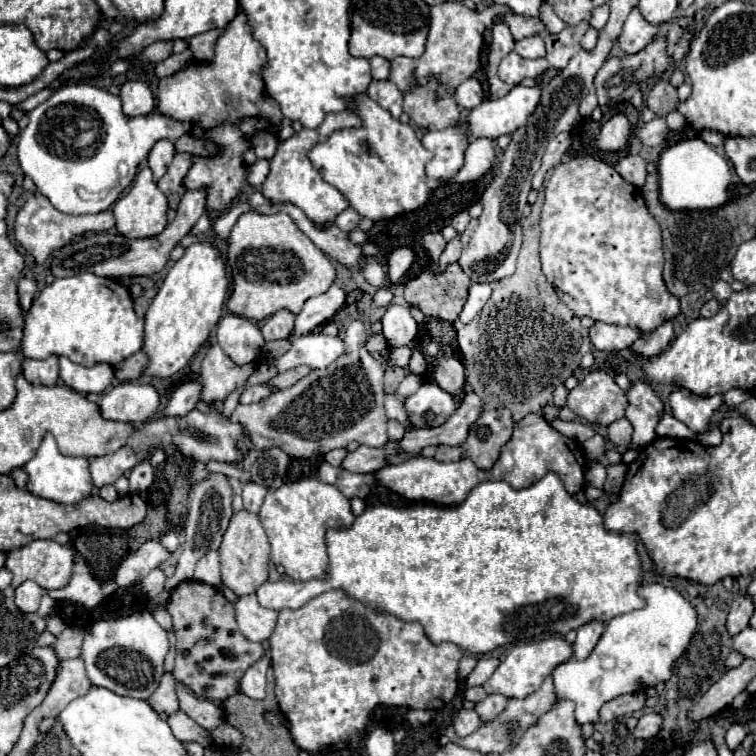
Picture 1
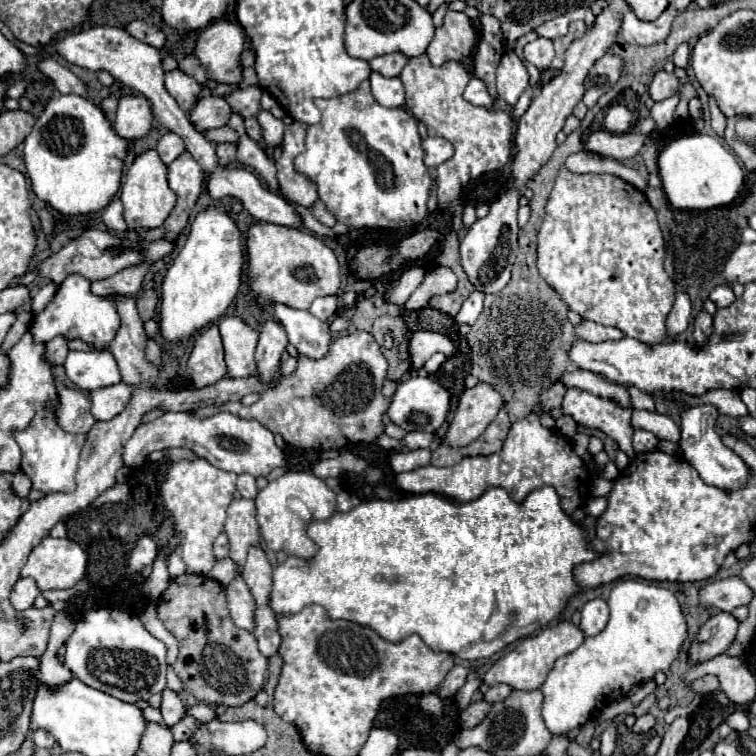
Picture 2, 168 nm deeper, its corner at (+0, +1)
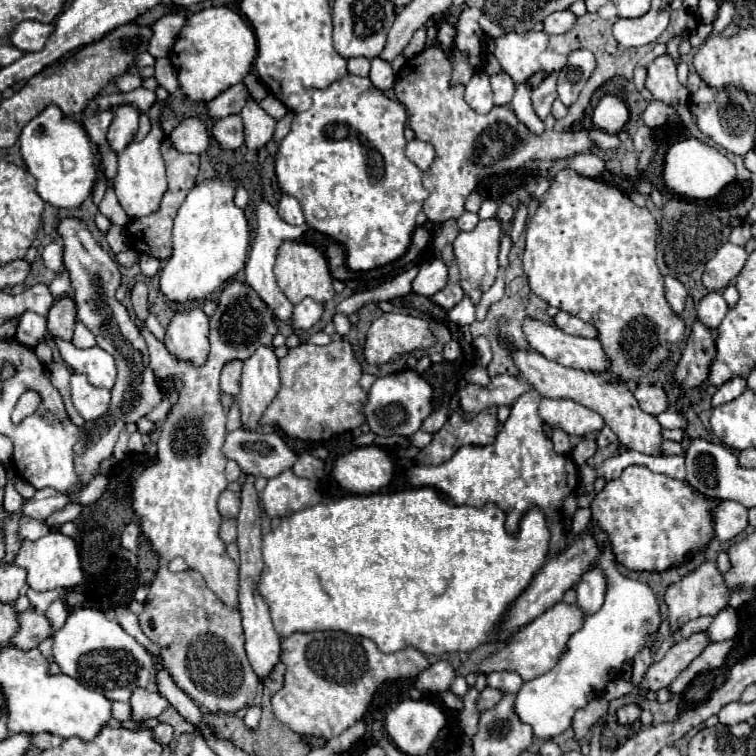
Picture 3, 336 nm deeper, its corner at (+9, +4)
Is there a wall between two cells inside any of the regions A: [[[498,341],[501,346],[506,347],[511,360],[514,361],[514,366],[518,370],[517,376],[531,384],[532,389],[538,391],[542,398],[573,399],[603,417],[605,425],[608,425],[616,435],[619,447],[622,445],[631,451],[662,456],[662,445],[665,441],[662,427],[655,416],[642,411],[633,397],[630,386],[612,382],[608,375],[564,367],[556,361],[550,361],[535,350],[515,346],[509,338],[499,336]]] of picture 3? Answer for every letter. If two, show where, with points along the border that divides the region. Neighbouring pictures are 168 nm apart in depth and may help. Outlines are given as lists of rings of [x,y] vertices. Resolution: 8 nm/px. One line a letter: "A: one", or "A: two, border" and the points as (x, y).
A: one

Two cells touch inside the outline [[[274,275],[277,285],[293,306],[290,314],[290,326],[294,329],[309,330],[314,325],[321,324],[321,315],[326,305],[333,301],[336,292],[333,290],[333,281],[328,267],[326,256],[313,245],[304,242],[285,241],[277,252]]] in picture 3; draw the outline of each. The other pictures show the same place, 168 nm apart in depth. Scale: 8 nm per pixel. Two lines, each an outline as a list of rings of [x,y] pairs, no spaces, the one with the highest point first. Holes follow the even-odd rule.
[[[302,240],[285,241],[281,244],[275,260],[274,275],[279,289],[294,306],[301,303],[305,297],[311,297],[317,303],[327,305],[327,301],[331,303],[336,294],[332,286],[334,277],[330,273],[326,256],[318,248]]]
[[[305,297],[301,303],[293,306],[293,313],[290,314],[290,326],[307,331],[317,323],[321,324],[321,315],[325,308],[326,305],[317,303],[311,297]]]

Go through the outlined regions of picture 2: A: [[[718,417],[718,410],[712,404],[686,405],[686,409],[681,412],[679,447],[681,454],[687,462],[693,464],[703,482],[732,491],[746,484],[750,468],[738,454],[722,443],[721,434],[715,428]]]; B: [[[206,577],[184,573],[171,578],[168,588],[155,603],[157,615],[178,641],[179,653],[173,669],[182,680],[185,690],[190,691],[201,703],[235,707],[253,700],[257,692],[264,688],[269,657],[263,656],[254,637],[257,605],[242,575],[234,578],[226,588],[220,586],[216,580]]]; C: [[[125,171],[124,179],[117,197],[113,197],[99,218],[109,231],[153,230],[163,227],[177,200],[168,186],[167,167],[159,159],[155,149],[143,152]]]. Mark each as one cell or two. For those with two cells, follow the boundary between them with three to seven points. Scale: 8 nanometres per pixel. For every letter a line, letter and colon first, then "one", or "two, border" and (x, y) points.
A: one
B: two, border (225, 588), (224, 594), (231, 619), (242, 629), (252, 632)
C: two, border (118, 195), (122, 204), (122, 218), (128, 229)

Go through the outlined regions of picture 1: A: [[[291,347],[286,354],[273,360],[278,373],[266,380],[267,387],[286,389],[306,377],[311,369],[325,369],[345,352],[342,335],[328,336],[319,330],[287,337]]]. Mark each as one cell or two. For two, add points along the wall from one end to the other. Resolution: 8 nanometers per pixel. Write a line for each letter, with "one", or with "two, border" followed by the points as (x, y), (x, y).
A: two, border (311, 368), (306, 364), (302, 364), (278, 373)

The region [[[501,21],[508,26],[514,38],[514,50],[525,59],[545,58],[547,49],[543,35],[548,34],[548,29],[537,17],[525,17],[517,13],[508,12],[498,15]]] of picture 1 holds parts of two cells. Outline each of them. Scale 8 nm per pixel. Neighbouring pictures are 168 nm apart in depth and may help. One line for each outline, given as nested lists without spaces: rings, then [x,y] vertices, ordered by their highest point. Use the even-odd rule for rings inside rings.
[[[508,12],[498,15],[497,18],[504,21],[504,24],[508,26],[514,42],[521,41],[525,37],[548,34],[546,25],[537,17],[525,17],[517,13]]]
[[[543,35],[525,37],[525,39],[515,42],[513,51],[516,51],[520,57],[525,59],[545,58],[545,55],[547,55]]]

